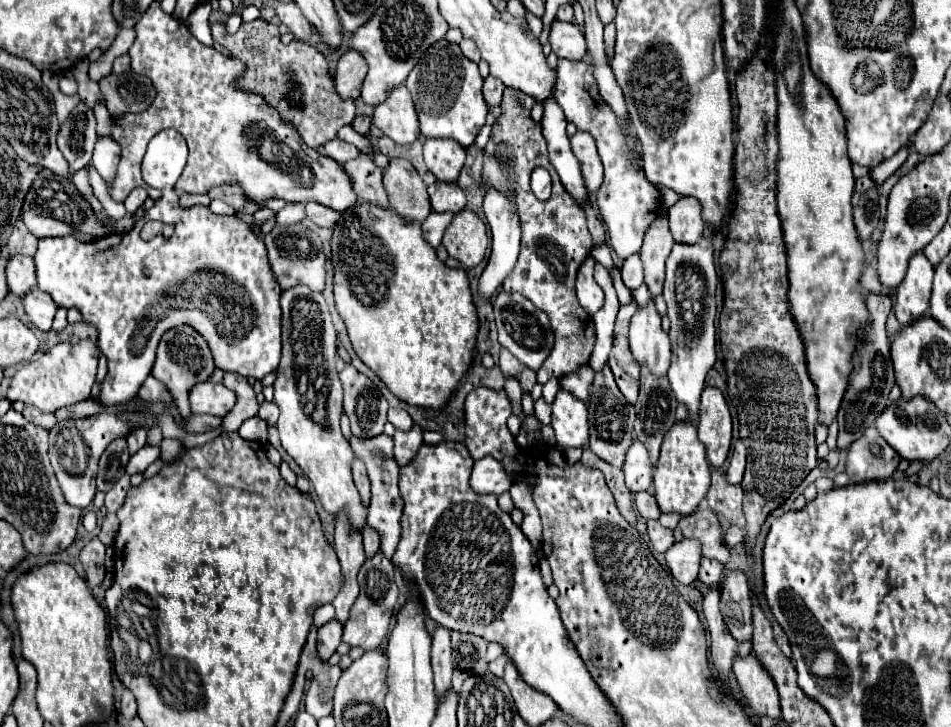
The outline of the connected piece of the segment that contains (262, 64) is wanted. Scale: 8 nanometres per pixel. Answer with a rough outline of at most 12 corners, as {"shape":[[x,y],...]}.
{"shape":[[256,19],[216,43],[246,65],[240,89],[262,95],[308,147],[356,117],[334,93],[324,55],[280,41]]}

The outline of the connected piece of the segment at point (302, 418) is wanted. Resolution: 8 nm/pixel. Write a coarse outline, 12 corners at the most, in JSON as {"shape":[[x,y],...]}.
{"shape":[[282,291],[282,447],[324,509],[366,509],[340,431],[336,331],[320,293]]}

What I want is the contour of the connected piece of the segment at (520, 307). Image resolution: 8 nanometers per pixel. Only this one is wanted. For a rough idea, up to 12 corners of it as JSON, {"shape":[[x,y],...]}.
{"shape":[[520,293],[494,305],[500,345],[538,371],[554,333]]}

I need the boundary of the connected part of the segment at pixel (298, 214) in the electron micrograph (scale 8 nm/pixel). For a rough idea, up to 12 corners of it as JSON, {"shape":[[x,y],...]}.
{"shape":[[292,203],[276,213],[274,227],[304,219],[304,205]]}

